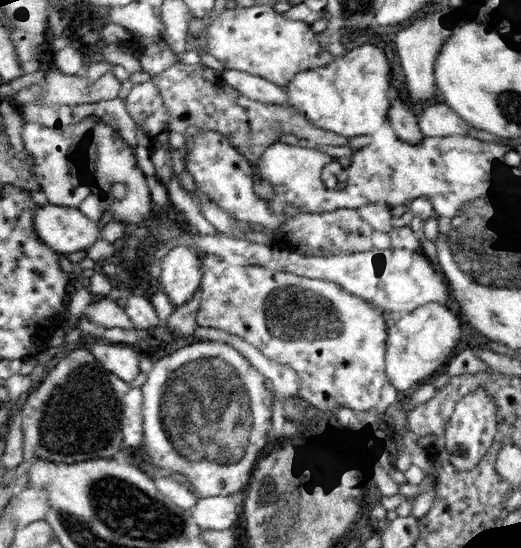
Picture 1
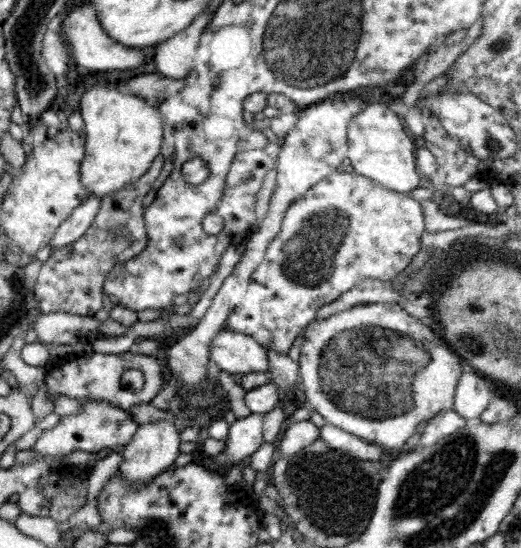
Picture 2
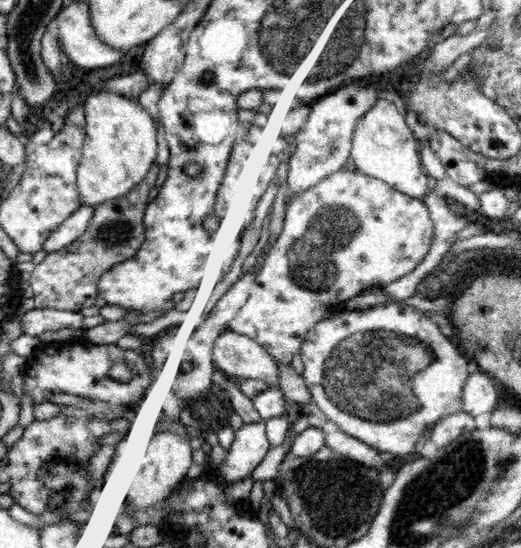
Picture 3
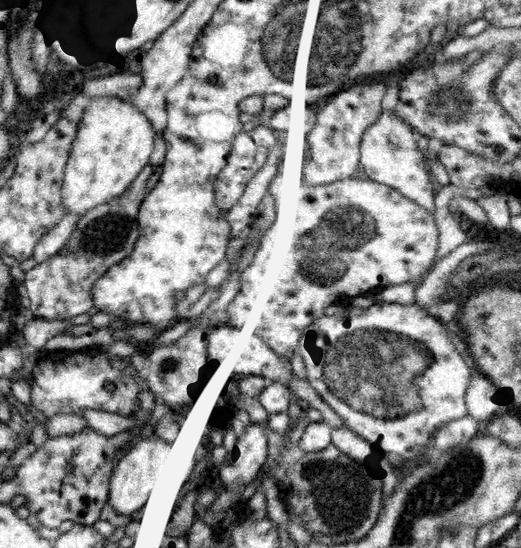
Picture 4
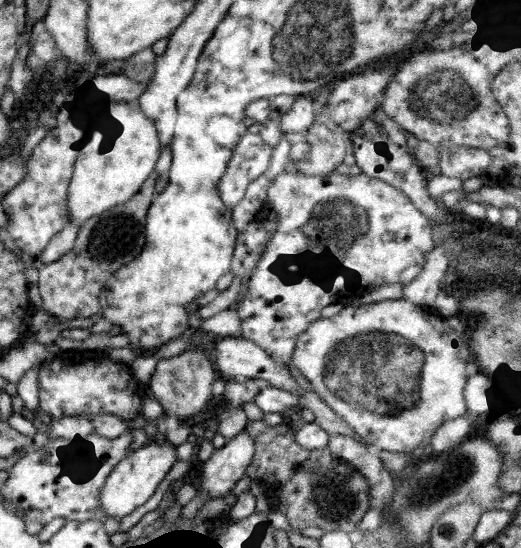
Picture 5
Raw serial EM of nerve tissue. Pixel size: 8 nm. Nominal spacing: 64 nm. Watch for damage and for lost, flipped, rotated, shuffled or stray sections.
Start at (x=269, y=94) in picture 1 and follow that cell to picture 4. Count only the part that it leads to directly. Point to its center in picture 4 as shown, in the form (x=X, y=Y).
(x=46, y=247)

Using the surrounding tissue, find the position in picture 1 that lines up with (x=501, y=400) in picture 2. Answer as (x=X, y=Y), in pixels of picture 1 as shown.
(x=223, y=543)

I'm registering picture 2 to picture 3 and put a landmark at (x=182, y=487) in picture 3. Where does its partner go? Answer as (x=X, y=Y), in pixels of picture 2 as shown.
(x=168, y=479)

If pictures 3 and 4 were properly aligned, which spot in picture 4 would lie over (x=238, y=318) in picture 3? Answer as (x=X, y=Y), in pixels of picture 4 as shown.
(x=231, y=309)

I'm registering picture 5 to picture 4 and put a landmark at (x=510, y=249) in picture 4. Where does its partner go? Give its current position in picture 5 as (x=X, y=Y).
(x=501, y=242)

